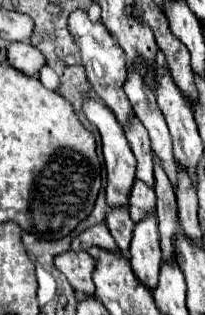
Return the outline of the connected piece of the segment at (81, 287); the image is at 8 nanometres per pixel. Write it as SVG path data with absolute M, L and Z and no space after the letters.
M64 251L56 255L54 259L56 267L66 275L70 285L84 295L94 295L94 283L92 283L92 271L94 271L94 259L86 251Z

